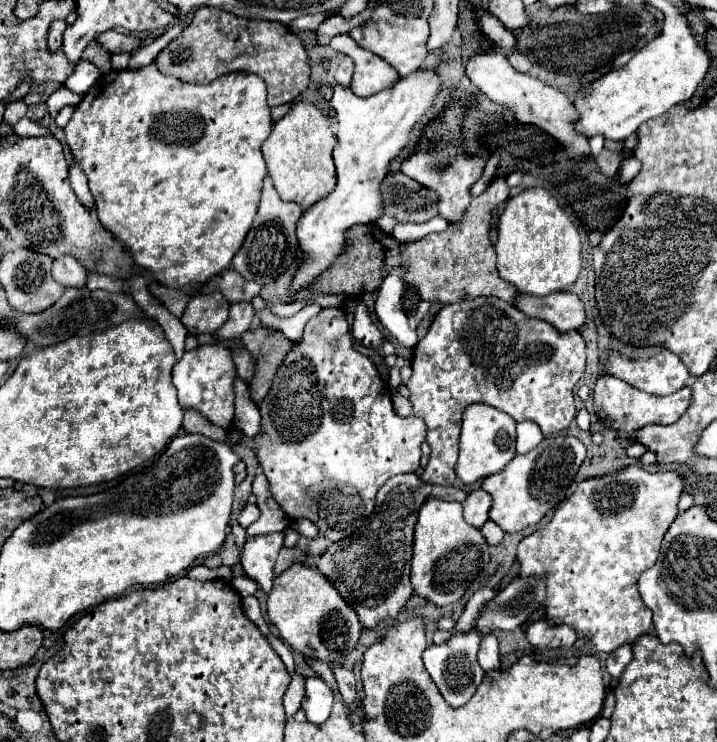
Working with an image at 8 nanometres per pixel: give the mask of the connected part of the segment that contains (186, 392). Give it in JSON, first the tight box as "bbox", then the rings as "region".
{"bbox":[173,345,235,429],"region":[[[201,345],[193,351],[185,351],[183,359],[173,367],[173,385],[177,389],[179,405],[189,405],[201,411],[211,423],[229,429],[233,423],[233,379],[235,379],[235,363],[233,351],[223,345]]]}

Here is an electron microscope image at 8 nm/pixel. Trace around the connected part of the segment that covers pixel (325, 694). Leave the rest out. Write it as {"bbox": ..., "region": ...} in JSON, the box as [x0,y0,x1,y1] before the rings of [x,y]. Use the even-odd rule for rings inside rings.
{"bbox":[301,677,335,725],"region":[[[309,677],[305,683],[305,689],[307,689],[307,693],[305,693],[301,707],[307,711],[307,719],[311,723],[321,725],[323,721],[327,721],[327,717],[331,713],[335,693],[321,677]]]}

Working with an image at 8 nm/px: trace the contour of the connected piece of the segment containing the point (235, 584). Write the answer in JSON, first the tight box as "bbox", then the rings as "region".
{"bbox":[231,576,258,598],"region":[[[246,576],[233,578],[231,586],[242,598],[253,595],[258,589],[256,581]]]}

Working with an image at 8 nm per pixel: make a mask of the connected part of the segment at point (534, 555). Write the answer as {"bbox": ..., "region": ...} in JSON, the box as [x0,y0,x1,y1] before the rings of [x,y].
{"bbox":[517,467,683,653],"region":[[[627,467],[615,475],[581,481],[571,499],[567,499],[543,531],[535,531],[519,543],[517,561],[521,575],[539,575],[547,579],[547,619],[577,629],[579,637],[593,641],[597,653],[611,653],[623,643],[651,631],[651,611],[643,605],[637,589],[639,575],[659,557],[659,547],[669,525],[677,517],[677,501],[683,491],[683,479],[673,473],[647,473],[641,467]]]}

